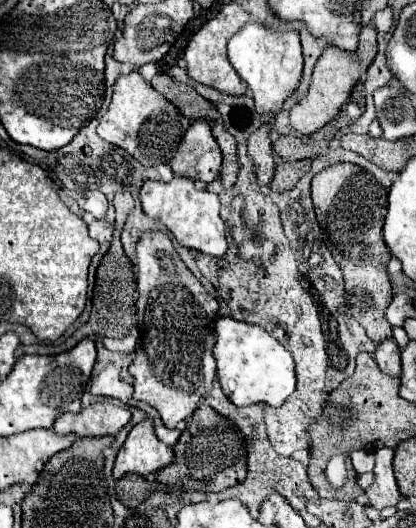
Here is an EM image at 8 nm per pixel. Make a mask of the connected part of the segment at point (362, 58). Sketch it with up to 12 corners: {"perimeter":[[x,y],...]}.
{"perimeter":[[368,24],[358,50],[326,46],[290,126],[312,134],[338,114],[376,56]]}

